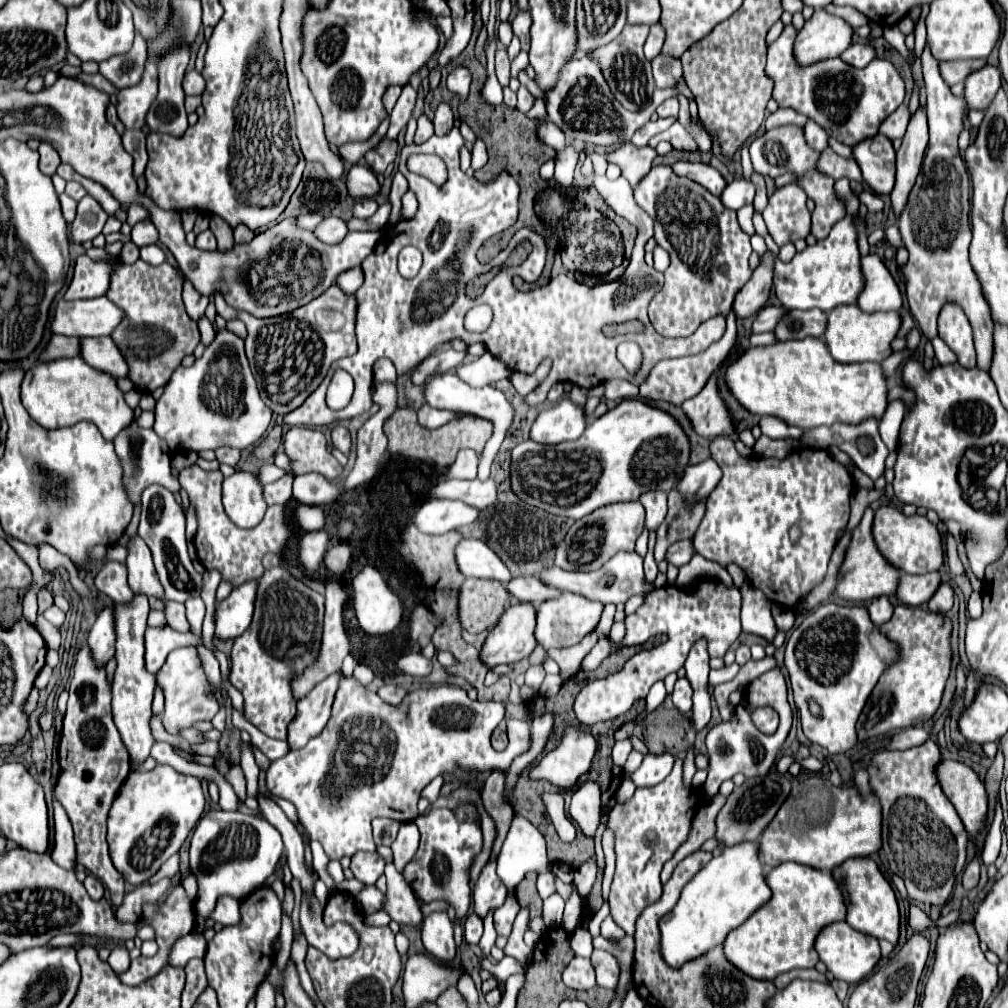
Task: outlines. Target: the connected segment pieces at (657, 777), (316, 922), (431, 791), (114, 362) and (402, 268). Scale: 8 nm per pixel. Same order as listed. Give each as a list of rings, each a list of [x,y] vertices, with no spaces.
[[[649,753],[649,755],[645,755],[639,771],[631,775],[631,779],[637,787],[653,787],[671,773],[671,767],[673,767],[673,755],[669,755],[669,753],[651,755]]]
[[[303,895],[301,903],[301,927],[309,941],[309,945],[317,947],[329,959],[345,957],[353,953],[357,947],[357,933],[347,927],[347,923],[335,923],[333,927],[325,927],[321,921],[323,909],[315,897]]]
[[[439,777],[439,779],[435,779],[435,781],[431,781],[425,789],[423,789],[423,797],[427,797],[431,803],[439,797],[439,789],[441,789],[441,785],[443,785],[443,777]]]
[[[101,337],[101,339],[81,339],[83,349],[81,357],[95,369],[107,371],[119,379],[129,377],[129,365],[125,357],[121,355],[119,347],[111,337]]]
[[[405,247],[399,253],[399,273],[405,279],[411,279],[419,273],[419,267],[421,267],[421,251],[415,247]]]

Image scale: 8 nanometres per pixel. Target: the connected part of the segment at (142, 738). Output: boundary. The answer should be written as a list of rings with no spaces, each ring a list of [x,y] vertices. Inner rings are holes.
[[[135,595],[135,599],[129,605],[115,605],[115,633],[117,633],[117,669],[113,679],[113,721],[121,733],[121,739],[127,747],[131,763],[137,767],[145,763],[149,757],[151,745],[155,743],[149,719],[151,719],[151,701],[155,691],[155,677],[145,671],[145,659],[143,659],[143,633],[147,629],[147,615],[149,615],[149,603],[147,599],[141,599],[141,595]]]

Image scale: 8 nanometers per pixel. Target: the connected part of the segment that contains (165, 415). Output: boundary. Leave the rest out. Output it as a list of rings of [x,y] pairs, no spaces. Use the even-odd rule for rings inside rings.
[[[217,331],[215,341],[205,349],[203,357],[193,363],[193,367],[179,367],[169,383],[165,393],[155,407],[155,433],[167,441],[171,451],[205,451],[219,447],[237,447],[247,449],[255,445],[271,423],[271,409],[263,403],[257,389],[255,377],[251,373],[249,361],[245,357],[243,341],[231,331]],[[229,355],[235,357],[243,373],[243,405],[245,409],[229,409]]]

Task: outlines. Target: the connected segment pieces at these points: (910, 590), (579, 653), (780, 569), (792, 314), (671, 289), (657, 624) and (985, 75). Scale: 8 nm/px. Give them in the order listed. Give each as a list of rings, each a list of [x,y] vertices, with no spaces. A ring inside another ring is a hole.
[[[925,573],[925,575],[901,575],[901,583],[897,589],[897,599],[905,605],[925,605],[929,597],[941,587],[941,573]]]
[[[587,635],[583,641],[579,641],[573,647],[561,647],[561,649],[549,649],[549,657],[557,661],[557,665],[561,667],[563,673],[567,675],[575,675],[579,671],[581,659],[595,647],[599,639],[595,639],[595,635]]]
[[[717,437],[711,443],[711,457],[723,469],[723,477],[721,477],[719,485],[711,491],[711,495],[707,499],[707,513],[705,513],[705,517],[703,517],[697,533],[693,537],[695,551],[699,555],[703,555],[705,559],[715,561],[715,563],[719,563],[723,567],[727,567],[729,563],[739,565],[745,571],[745,575],[749,577],[749,581],[753,583],[753,587],[761,589],[769,597],[769,601],[779,603],[779,605],[789,605],[793,611],[797,611],[797,605],[815,589],[815,585],[819,585],[825,579],[827,567],[829,567],[829,561],[831,561],[831,553],[833,553],[833,549],[837,545],[839,533],[847,527],[847,521],[849,521],[849,501],[851,501],[851,491],[853,491],[851,473],[841,463],[837,463],[835,459],[831,459],[825,449],[809,449],[809,447],[803,447],[799,451],[793,451],[791,455],[787,455],[783,461],[779,461],[779,459],[765,459],[765,457],[757,457],[757,455],[741,457],[735,451],[735,445],[733,445],[733,441],[729,437]]]
[[[809,309],[809,311],[789,311],[785,319],[775,329],[777,339],[789,341],[789,339],[805,339],[805,337],[821,337],[827,327],[827,313]]]
[[[667,165],[651,167],[651,171],[633,187],[633,195],[639,207],[655,219],[655,239],[671,255],[671,267],[665,271],[665,287],[653,297],[649,305],[649,319],[655,331],[663,337],[689,337],[713,315],[727,315],[735,293],[751,277],[747,261],[753,249],[749,237],[741,231],[735,213],[729,211],[721,199],[705,191],[705,187],[695,189],[695,181],[675,175]]]
[[[703,577],[693,587],[665,585],[661,589],[655,589],[645,599],[645,603],[625,619],[627,635],[623,639],[623,645],[641,643],[647,641],[649,635],[659,635],[659,633],[669,635],[667,643],[653,647],[649,651],[639,651],[625,663],[625,667],[619,673],[586,684],[575,699],[575,715],[579,723],[595,725],[599,721],[609,721],[627,713],[637,699],[647,697],[655,681],[665,679],[669,673],[675,673],[683,667],[687,653],[699,639],[707,641],[711,657],[723,657],[741,633],[739,613],[741,613],[741,591],[735,585],[727,587],[719,579]]]
[[[985,65],[983,69],[979,69],[967,77],[963,95],[967,99],[969,109],[985,111],[1001,87],[1003,87],[1003,83],[1001,83],[999,67]]]

